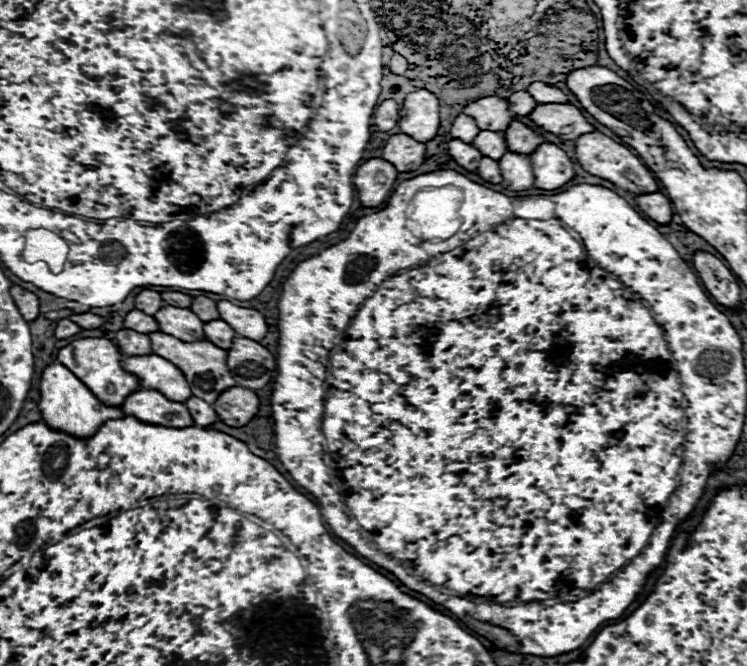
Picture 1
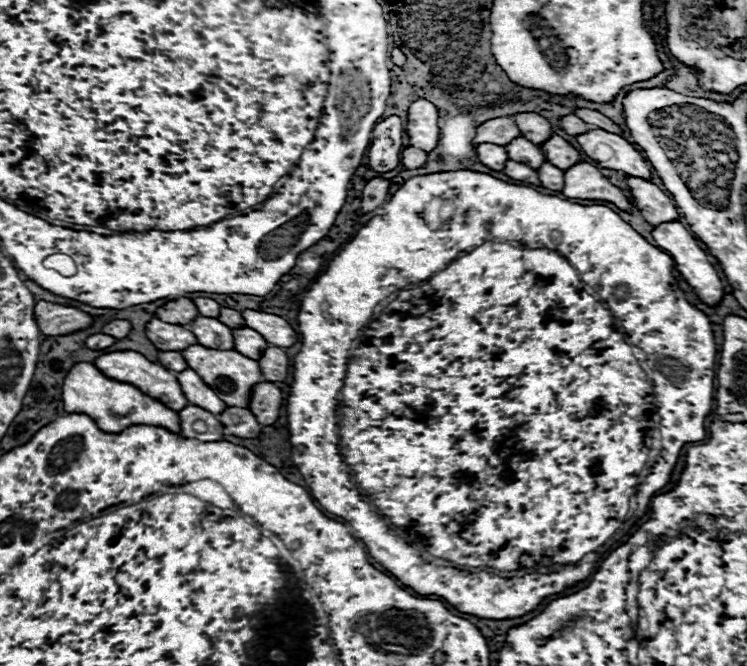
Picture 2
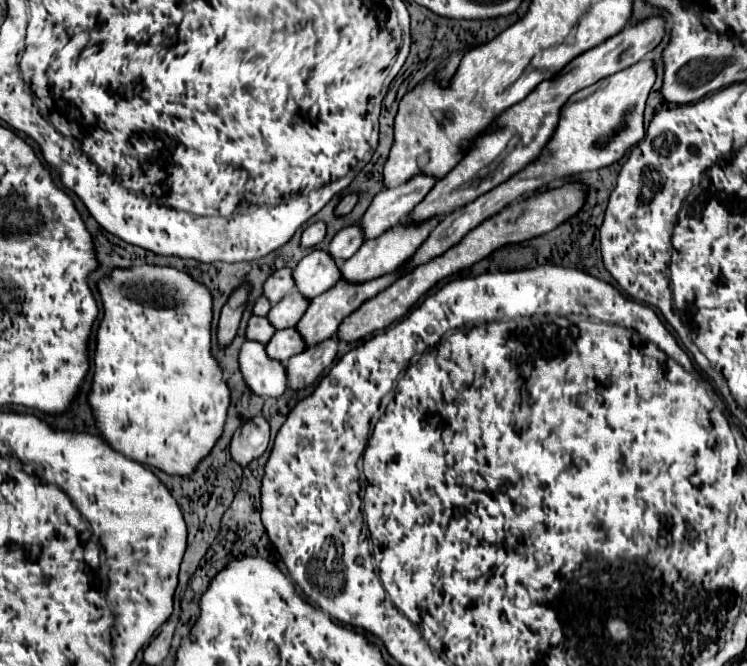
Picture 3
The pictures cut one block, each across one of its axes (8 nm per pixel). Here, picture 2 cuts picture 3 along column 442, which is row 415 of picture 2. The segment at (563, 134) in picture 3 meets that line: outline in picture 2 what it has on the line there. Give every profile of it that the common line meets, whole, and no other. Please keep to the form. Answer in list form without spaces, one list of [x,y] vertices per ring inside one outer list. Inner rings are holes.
[[[226,406],[222,414],[218,414],[218,420],[222,420],[226,434],[232,434],[238,438],[254,438],[262,430],[262,426],[256,422],[254,414],[248,408]]]

